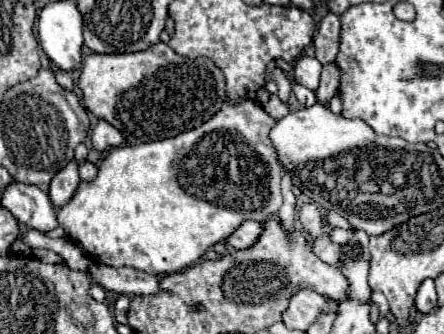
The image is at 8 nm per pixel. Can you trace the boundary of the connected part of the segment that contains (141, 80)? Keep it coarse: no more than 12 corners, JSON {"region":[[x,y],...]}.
{"region":[[158,42],[88,54],[84,106],[128,144],[174,138],[226,102],[210,58]]}

